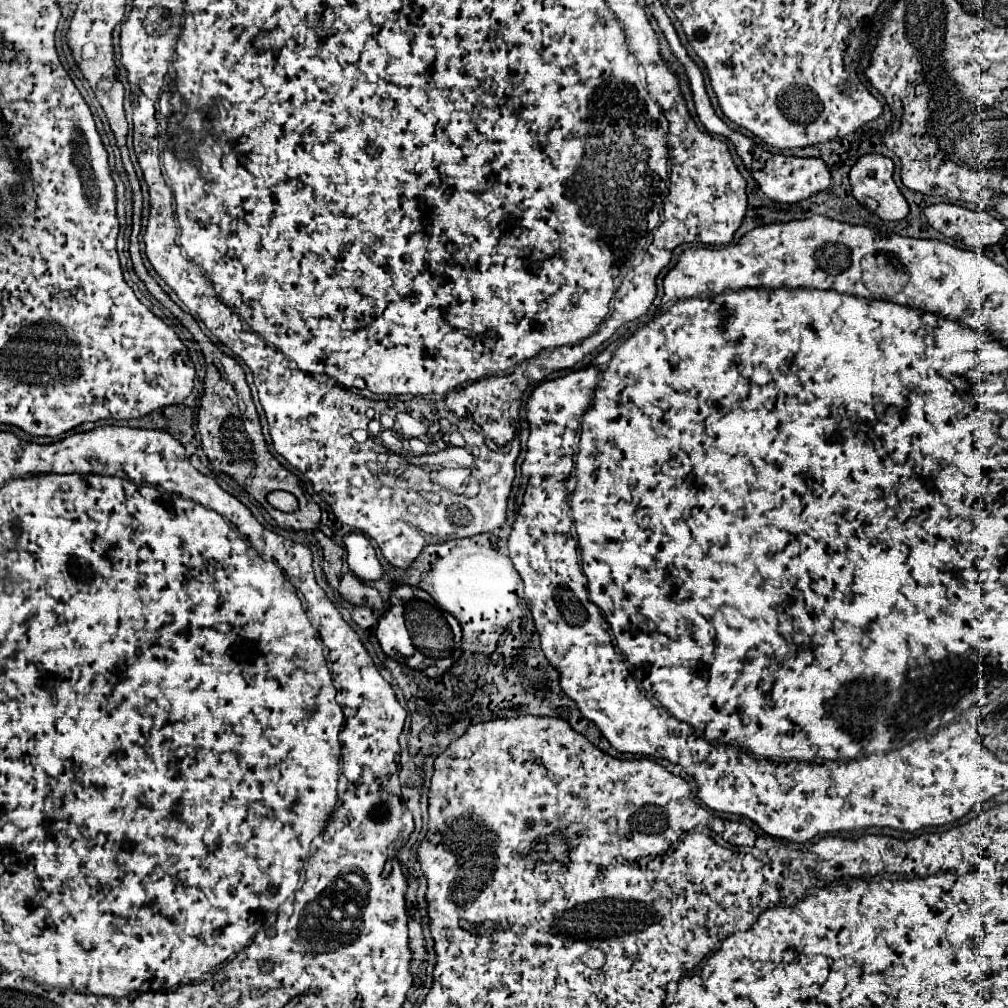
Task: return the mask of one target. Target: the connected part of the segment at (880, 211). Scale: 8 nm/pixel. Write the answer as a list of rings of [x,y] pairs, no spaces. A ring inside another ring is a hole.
[[[881,154],[861,156],[849,172],[853,196],[863,204],[865,196],[879,202],[873,210],[881,220],[903,220],[909,212],[907,200],[893,182],[893,160]]]

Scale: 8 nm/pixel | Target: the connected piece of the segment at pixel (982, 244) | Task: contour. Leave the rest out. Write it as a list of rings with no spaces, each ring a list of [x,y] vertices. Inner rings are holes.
[[[933,204],[933,206],[927,206],[923,210],[927,222],[941,234],[945,234],[947,238],[951,240],[957,240],[957,242],[963,242],[965,246],[969,248],[977,248],[977,250],[985,250],[997,242],[1003,240],[1005,236],[1005,226],[993,218],[991,214],[987,212],[977,212],[977,210],[969,210],[969,208],[963,208],[963,206],[955,206],[955,204]]]

